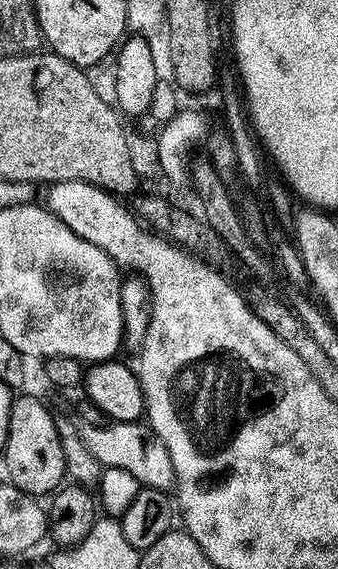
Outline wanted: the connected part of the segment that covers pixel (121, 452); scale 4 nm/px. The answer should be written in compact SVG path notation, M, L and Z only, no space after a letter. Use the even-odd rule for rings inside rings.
M89 420L78 426L80 440L84 440L88 452L100 460L102 467L124 468L136 476L139 487L152 490L173 491L176 486L172 456L168 456L168 448L155 436L149 425L137 422L110 422L105 426L94 426Z

